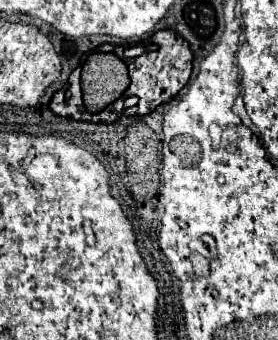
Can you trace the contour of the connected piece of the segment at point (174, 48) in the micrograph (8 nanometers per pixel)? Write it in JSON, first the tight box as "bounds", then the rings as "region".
{"bounds":[124,30,192,116],"region":[[[160,30],[154,36],[150,36],[150,44],[144,54],[136,58],[126,58],[126,66],[130,70],[132,84],[126,90],[124,98],[136,96],[138,104],[134,116],[146,116],[160,104],[170,102],[186,86],[192,72],[192,50],[188,42],[174,30]]]}

